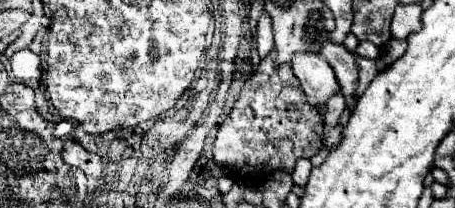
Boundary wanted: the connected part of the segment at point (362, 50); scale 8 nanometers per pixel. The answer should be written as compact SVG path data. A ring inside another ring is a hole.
M359 42L359 46L357 46L357 54L363 56L363 58L371 58L371 60L375 60L375 58L379 58L379 48L377 48L373 42Z

